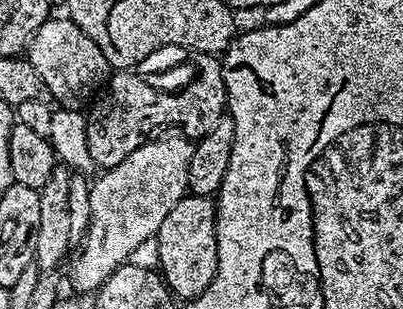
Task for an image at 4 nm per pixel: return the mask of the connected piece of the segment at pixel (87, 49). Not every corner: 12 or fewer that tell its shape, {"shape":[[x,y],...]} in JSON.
{"shape":[[50,17],[26,57],[61,108],[111,74],[72,19]]}

